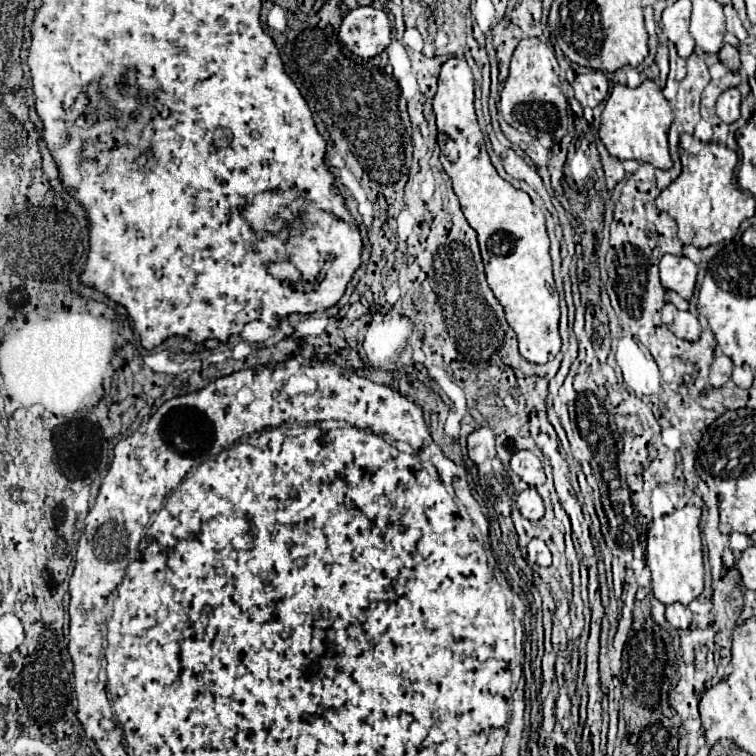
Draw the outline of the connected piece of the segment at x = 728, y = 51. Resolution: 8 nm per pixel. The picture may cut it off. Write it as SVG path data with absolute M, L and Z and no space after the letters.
M724 44L724 46L722 46L722 50L718 52L718 58L720 58L720 62L722 62L726 68L730 68L730 70L736 70L736 68L740 66L740 54L738 54L738 50L736 50L734 46L730 46L730 44Z

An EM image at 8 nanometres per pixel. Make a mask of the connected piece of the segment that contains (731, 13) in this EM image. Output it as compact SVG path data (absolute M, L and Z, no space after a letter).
M726 4L724 8L728 8L728 12L724 12L726 14L726 28L728 28L728 32L736 34L738 40L744 40L746 38L746 30L742 28L742 22L740 22L734 6L732 4Z

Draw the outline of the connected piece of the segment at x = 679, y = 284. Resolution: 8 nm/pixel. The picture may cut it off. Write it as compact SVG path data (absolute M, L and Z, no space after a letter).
M664 254L660 260L660 282L666 290L678 292L684 300L692 298L696 284L696 264L684 256Z

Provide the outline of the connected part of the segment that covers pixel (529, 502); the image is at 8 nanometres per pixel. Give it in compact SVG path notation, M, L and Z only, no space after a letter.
M526 488L524 492L520 492L518 500L516 500L516 506L520 510L520 514L528 520L540 520L542 514L544 514L544 506L542 506L542 498L540 494L536 492L536 488Z

